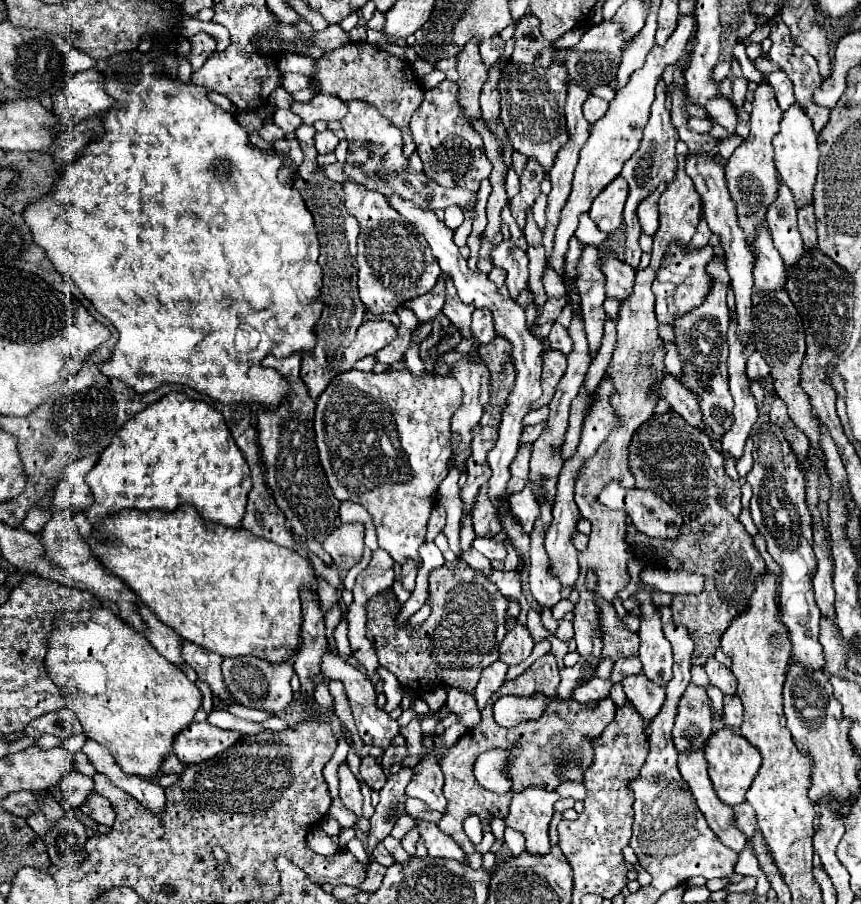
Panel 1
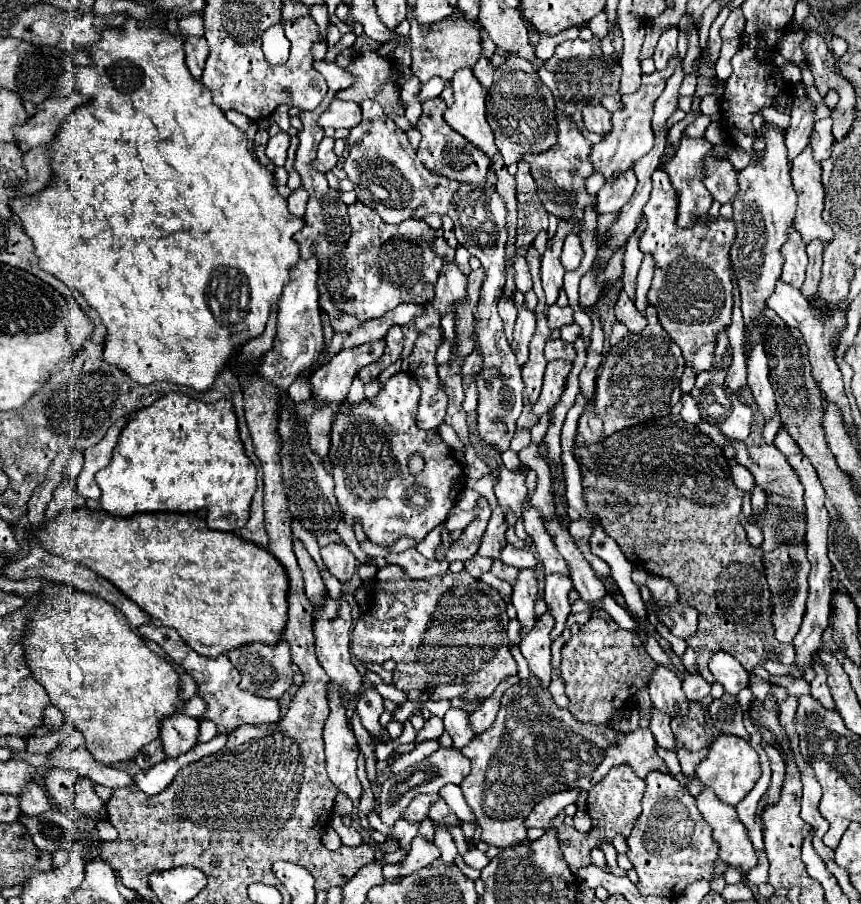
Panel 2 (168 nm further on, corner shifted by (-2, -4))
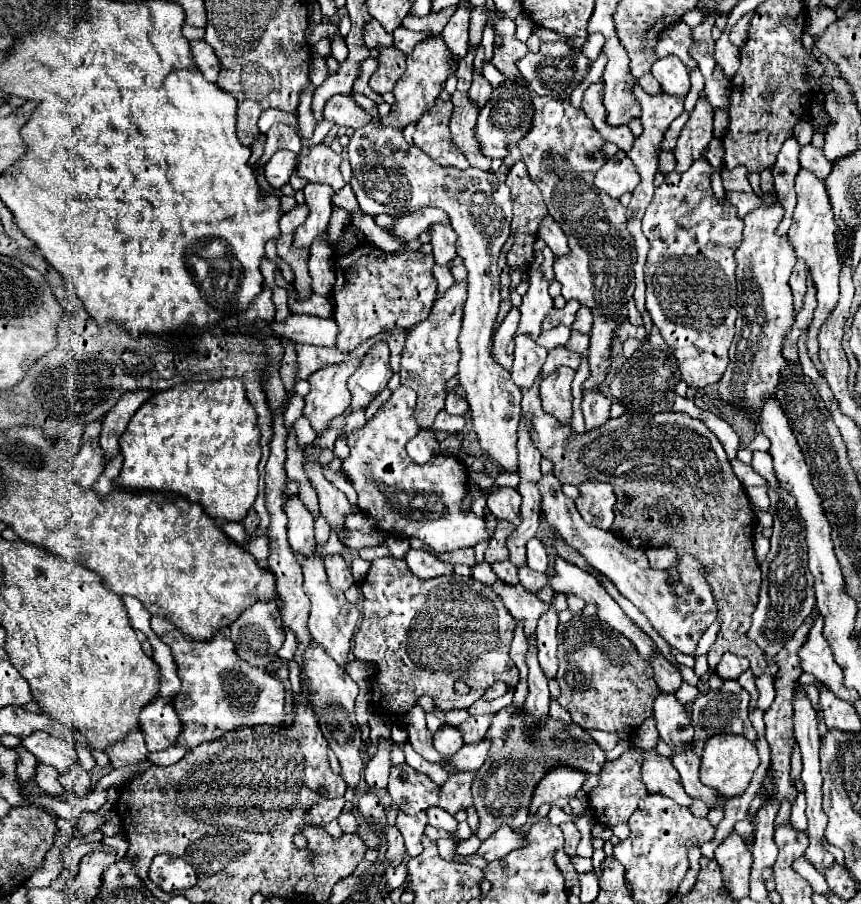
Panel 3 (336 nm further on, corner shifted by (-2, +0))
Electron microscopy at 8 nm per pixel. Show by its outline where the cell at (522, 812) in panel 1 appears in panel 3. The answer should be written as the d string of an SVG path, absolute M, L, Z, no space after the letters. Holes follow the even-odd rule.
M558 767L552 769L536 787L534 791L534 799L530 803L530 813L538 813L538 807L542 803L554 803L560 797L576 797L578 789L582 787L582 783L586 781L586 773L580 773L576 769L568 769L568 767Z

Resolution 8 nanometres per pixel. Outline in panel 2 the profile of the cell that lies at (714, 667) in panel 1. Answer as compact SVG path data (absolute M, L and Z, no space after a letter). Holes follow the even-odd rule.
M716 653L710 659L710 671L730 695L738 695L748 685L748 671L728 653Z

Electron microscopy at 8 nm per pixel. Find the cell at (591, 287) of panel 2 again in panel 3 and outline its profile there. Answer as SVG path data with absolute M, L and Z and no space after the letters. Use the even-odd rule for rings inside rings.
M582 305L582 307L578 309L576 321L574 321L572 329L580 331L580 333L590 333L590 329L592 329L592 311L590 311L590 307Z

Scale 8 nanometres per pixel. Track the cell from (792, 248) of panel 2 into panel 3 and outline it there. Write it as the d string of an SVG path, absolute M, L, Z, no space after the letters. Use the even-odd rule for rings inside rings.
M800 259L794 265L794 271L790 275L790 289L792 289L792 297L794 297L794 311L798 311L802 307L802 299L806 293L806 267L804 263L800 263Z

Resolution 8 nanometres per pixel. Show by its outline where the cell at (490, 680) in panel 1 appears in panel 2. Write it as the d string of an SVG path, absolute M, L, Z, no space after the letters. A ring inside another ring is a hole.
M514 675L514 677L508 677L504 683L500 683L500 687L496 687L496 691L482 703L482 707L476 711L476 713L472 713L470 715L470 719L468 719L468 723L470 723L470 727L472 727L472 731L474 731L474 735L480 735L480 733L484 733L492 723L494 723L494 717L496 717L496 713L498 713L498 707L500 707L500 699L502 699L502 695L504 695L504 691L508 689L508 687L512 687L512 685L516 685L520 679Z

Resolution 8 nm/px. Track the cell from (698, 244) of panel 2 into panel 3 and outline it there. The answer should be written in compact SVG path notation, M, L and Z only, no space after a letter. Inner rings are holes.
M698 159L684 173L676 173L676 171L668 173L664 177L664 183L660 187L656 187L654 199L648 205L646 215L642 219L642 231L644 231L646 239L650 241L650 253L648 253L648 261L646 261L646 267L644 267L644 273L646 273L646 309L648 309L654 325L660 329L662 337L666 339L666 343L674 349L676 359L678 359L678 369L682 373L682 379L690 387L698 387L698 389L716 383L722 377L722 373L726 371L726 367L728 367L728 349L730 349L732 339L734 339L734 321L736 321L736 275L734 275L736 261L734 261L734 251L742 243L742 229L744 229L744 221L738 217L736 207L730 205L730 203L718 203L714 199L714 193L710 189L710 171L712 171L710 163L706 159Z

